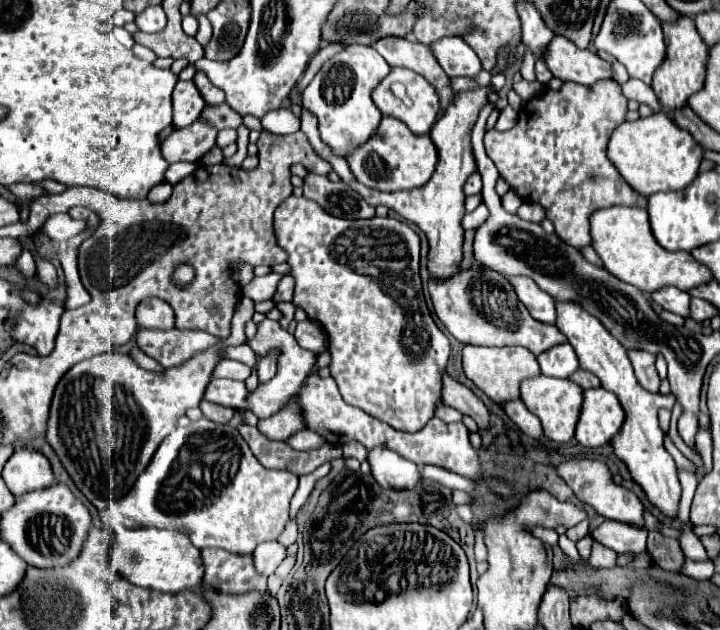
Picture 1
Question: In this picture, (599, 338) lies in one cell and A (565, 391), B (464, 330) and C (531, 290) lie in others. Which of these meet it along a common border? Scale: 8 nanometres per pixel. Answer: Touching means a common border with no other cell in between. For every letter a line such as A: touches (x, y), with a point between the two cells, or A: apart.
A: apart
B: touches (562, 332)
C: touches (555, 310)

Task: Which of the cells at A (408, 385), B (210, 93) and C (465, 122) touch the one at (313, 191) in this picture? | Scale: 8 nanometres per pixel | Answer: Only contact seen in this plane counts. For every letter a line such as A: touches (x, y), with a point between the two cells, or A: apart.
A: touches (334, 215)
B: apart
C: touches (361, 195)

